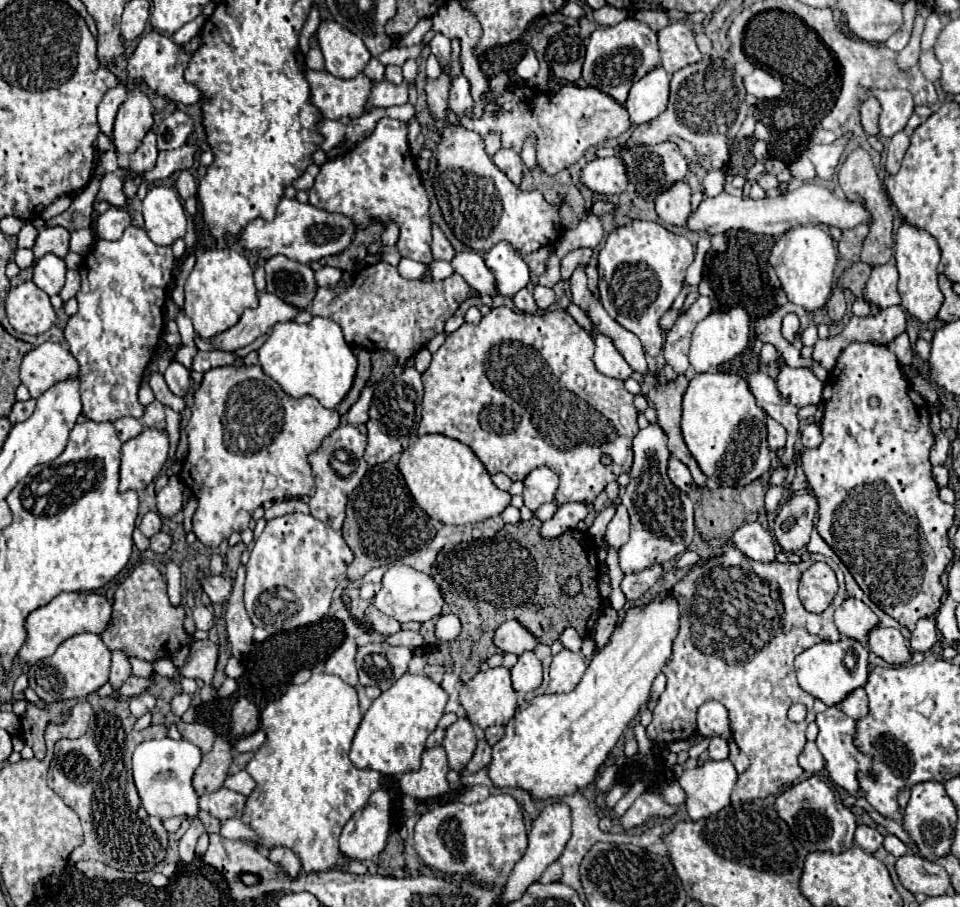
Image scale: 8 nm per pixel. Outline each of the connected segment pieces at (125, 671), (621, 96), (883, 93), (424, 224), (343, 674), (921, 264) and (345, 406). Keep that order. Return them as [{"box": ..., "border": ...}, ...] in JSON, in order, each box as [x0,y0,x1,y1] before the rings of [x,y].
[{"box":[109,650,131,690],"border":[[[119,650],[113,652],[113,664],[111,664],[111,676],[109,676],[109,684],[113,686],[113,690],[117,690],[129,676],[131,676],[129,656]]]},{"box":[583,18,661,104],"border":[[[625,18],[617,26],[597,28],[591,34],[583,62],[583,80],[587,86],[593,86],[615,98],[619,104],[625,104],[629,88],[659,64],[661,58],[657,48],[657,34],[647,24],[635,18]]]},{"box":[875,90,913,138],"border":[[[877,90],[875,96],[883,108],[879,116],[879,136],[889,138],[905,128],[913,114],[913,98],[907,90]]]},{"box":[309,118,433,264],"border":[[[383,118],[377,122],[373,134],[365,138],[359,146],[349,150],[343,156],[337,156],[327,160],[321,166],[319,176],[315,178],[315,186],[309,192],[309,204],[315,208],[321,208],[325,212],[339,212],[343,216],[349,216],[353,220],[355,228],[363,230],[371,222],[377,222],[381,226],[387,226],[389,222],[395,222],[399,226],[399,240],[397,248],[403,258],[411,258],[417,262],[429,264],[433,260],[431,256],[431,220],[429,220],[429,198],[425,194],[425,188],[421,184],[419,170],[415,166],[415,160],[409,152],[407,144],[407,124],[391,118]]]},{"box":[325,640,357,686],"border":[[[347,640],[343,646],[339,646],[325,662],[325,672],[335,674],[341,680],[345,680],[349,686],[357,686],[357,668],[355,668],[355,652],[357,646],[353,640]]]},{"box":[893,222,943,322],"border":[[[903,222],[895,234],[893,256],[899,270],[899,294],[903,308],[909,312],[909,316],[919,318],[921,322],[937,318],[937,312],[943,304],[943,294],[937,286],[937,264],[939,264],[937,240],[933,240],[933,236],[929,236],[929,232],[925,232],[923,228]]]},{"box":[337,348,371,414],"border":[[[353,348],[353,354],[357,356],[359,360],[359,368],[357,368],[357,376],[355,376],[355,382],[353,382],[353,388],[347,392],[345,400],[337,406],[337,412],[339,414],[347,414],[347,410],[351,408],[351,404],[359,398],[367,378],[369,378],[369,372],[371,372],[371,358],[369,358],[369,352],[365,348]]]}]

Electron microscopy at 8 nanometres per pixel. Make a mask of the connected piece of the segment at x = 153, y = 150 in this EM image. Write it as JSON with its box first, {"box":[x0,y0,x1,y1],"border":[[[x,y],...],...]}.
{"box":[129,130,157,174],"border":[[[151,130],[145,138],[143,138],[143,142],[141,142],[141,146],[137,148],[137,152],[133,152],[131,156],[129,156],[129,172],[131,174],[143,174],[143,172],[147,172],[149,168],[153,168],[153,164],[155,164],[155,160],[157,160],[157,146],[155,146],[155,132]]]}

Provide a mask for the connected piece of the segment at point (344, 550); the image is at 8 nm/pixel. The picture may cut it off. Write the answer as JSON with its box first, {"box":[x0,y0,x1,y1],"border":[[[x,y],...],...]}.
{"box":[245,512,353,634],"border":[[[295,512],[269,520],[255,540],[247,562],[245,608],[251,622],[275,634],[321,620],[351,560],[353,554],[341,532],[331,530],[311,514]]]}

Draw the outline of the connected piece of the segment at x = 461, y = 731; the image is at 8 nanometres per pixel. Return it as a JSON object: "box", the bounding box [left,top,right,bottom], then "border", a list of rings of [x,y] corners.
{"box":[443,718,477,772],"border":[[[457,718],[457,722],[453,722],[445,730],[445,740],[443,740],[449,768],[461,772],[475,752],[475,744],[477,736],[473,732],[471,722],[467,718]]]}

